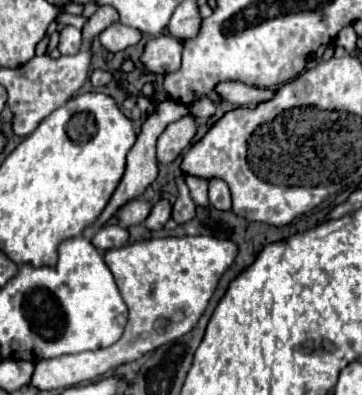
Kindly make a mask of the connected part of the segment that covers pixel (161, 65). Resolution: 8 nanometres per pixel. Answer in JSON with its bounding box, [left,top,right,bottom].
[142,35,182,75]

